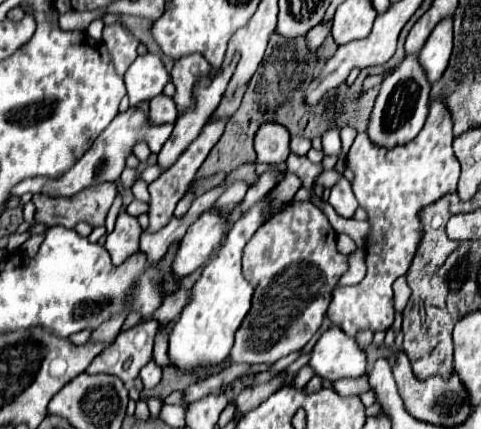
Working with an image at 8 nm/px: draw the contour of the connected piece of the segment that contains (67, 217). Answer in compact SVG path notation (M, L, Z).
M100 183L80 191L74 197L48 197L38 193L32 197L32 203L36 205L36 221L44 223L46 227L62 225L72 229L80 221L100 227L104 225L114 197L116 185Z

